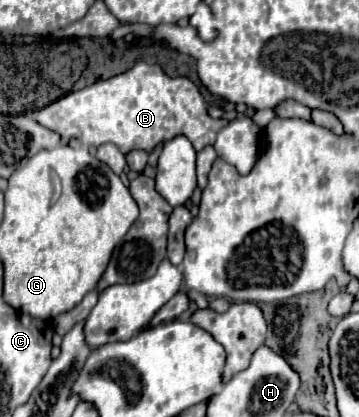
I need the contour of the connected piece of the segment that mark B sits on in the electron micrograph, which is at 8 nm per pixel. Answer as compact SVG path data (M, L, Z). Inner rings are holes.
M138 62L134 68L130 68L124 74L118 74L108 80L100 80L92 86L86 86L78 92L70 92L70 94L58 98L56 102L38 110L36 122L58 132L64 140L78 138L86 146L100 146L100 144L112 142L124 154L130 150L136 150L136 148L144 148L146 152L150 152L154 146L174 138L176 134L184 134L194 144L196 150L202 150L206 144L214 144L216 134L228 124L226 120L212 120L206 114L206 102L204 102L202 94L188 78L184 78L184 76L170 78L160 66L156 66L156 64L150 66L146 62Z

